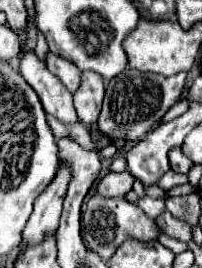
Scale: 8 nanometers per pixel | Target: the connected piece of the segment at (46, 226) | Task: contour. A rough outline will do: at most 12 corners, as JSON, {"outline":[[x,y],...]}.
{"outline":[[59,163],[55,179],[35,199],[21,249],[55,233],[71,167]]}

